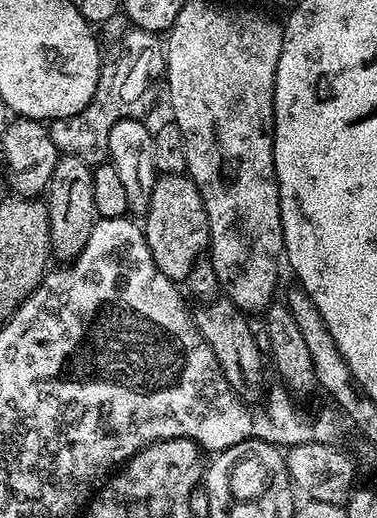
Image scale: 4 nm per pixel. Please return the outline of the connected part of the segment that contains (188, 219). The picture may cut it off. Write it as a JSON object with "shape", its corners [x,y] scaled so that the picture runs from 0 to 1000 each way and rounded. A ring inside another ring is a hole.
{"shape":[[[493,336],[422,338],[414,344],[406,380],[395,380],[395,403],[374,436],[416,519],[467,542],[493,541],[517,506],[541,498],[560,467],[554,419],[533,373]]]}

